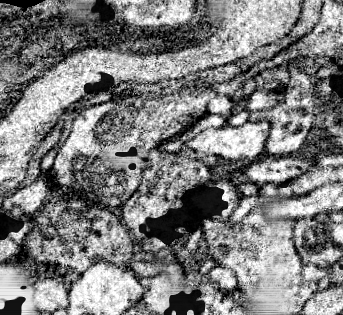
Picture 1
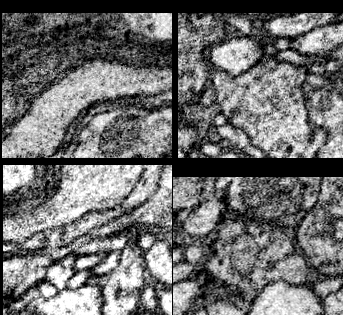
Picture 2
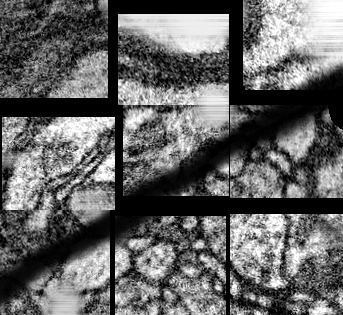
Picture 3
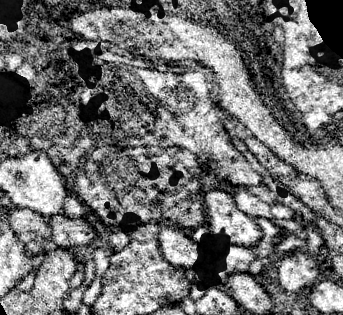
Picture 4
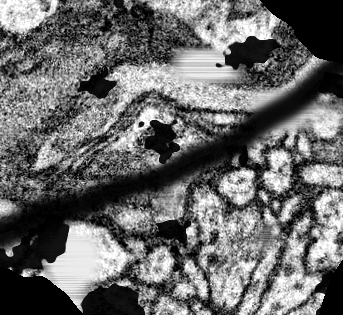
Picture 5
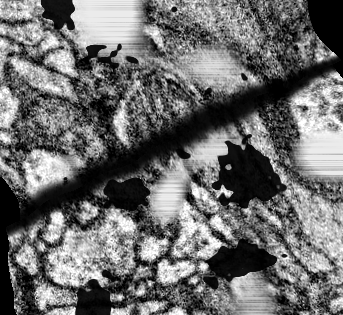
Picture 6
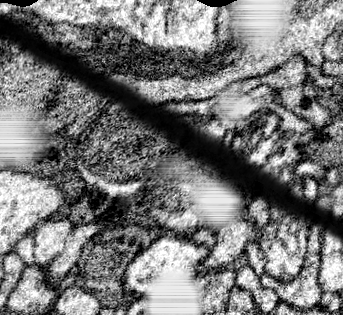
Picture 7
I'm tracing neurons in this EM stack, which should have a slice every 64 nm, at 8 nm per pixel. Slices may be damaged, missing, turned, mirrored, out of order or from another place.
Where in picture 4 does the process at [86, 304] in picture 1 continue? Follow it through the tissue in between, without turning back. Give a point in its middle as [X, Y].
[31, 181]

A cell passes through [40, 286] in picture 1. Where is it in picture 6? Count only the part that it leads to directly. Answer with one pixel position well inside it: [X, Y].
[5, 104]

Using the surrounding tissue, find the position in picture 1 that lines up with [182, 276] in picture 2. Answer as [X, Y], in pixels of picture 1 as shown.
[10, 257]

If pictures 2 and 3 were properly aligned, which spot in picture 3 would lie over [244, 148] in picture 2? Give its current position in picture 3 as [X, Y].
[220, 275]

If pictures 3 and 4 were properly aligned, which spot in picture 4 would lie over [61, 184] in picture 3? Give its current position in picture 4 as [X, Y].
[113, 50]

